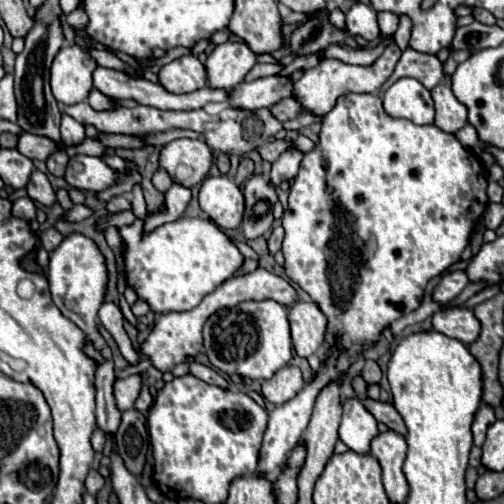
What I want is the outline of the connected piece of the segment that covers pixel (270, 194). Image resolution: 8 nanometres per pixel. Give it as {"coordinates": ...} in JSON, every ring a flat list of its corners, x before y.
{"coordinates":[[251,176,243,188,245,216,241,220,241,234,245,240,263,236,273,224,273,204,277,202,275,188,263,176]]}

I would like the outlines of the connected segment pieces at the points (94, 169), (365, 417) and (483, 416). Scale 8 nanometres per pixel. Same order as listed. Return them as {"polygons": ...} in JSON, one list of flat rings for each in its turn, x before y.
{"polygons":[[[71,156,63,178,73,188,101,192,115,184,119,174,97,156]],[[357,398,343,404,343,418,339,426,339,438,357,454,369,454,371,440,379,434,377,420,363,408]],[[481,404,477,414,475,414,475,420,473,420,473,444,475,446,481,446,485,442,485,432,487,428,495,422,495,414,493,414,493,408,489,404]]]}

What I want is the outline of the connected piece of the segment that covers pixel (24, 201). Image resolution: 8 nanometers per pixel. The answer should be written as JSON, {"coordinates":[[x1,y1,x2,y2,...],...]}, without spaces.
{"coordinates":[[23,196,23,198,17,198,13,200,13,208,11,208,11,214,15,218,27,218,27,220,33,220,35,218,35,204,29,196]]}

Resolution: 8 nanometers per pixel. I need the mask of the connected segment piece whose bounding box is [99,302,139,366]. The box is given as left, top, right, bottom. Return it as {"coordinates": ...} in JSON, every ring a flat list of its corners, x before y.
{"coordinates":[[111,302,103,304,103,306,99,308,99,322,101,322,101,324,107,328,107,332,115,338,115,342,117,342,123,358,125,358,131,366,137,366,137,364,139,364,139,354,137,354,137,350,133,348,127,332,123,330,123,314,121,314,119,306,115,306,115,304,111,304]]}

